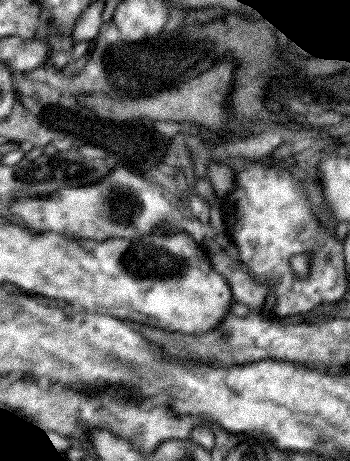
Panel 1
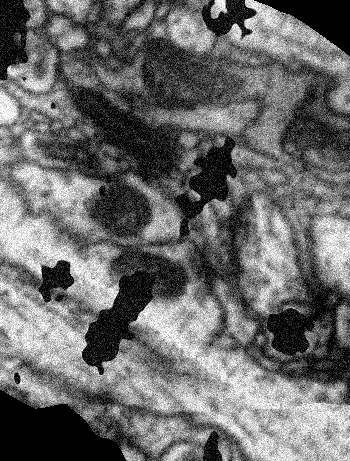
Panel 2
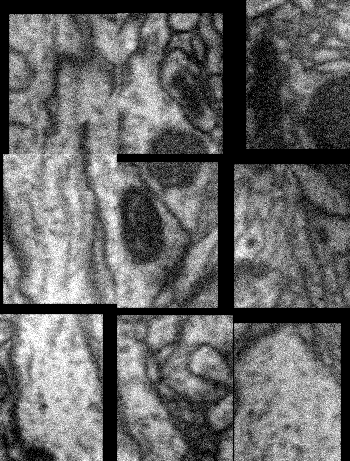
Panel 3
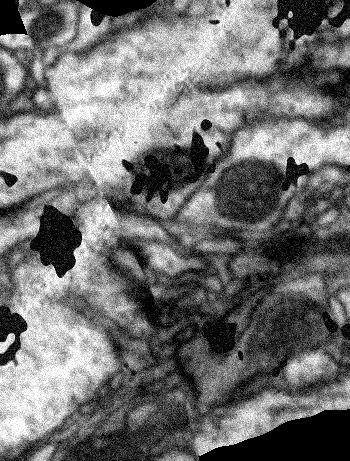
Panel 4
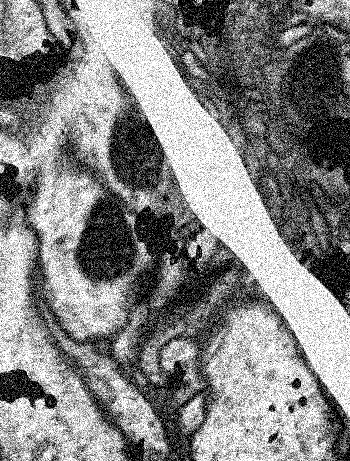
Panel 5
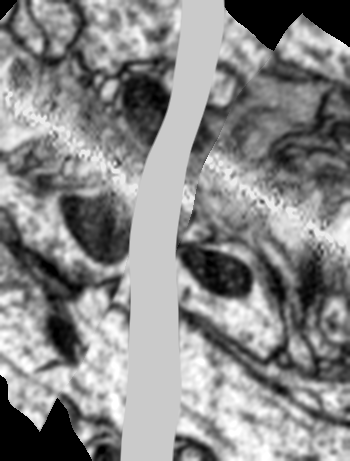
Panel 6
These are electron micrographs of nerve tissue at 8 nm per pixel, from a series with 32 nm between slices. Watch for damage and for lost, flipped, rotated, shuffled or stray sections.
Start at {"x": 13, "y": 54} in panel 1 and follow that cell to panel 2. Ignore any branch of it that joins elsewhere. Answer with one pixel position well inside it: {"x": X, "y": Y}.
{"x": 60, "y": 29}

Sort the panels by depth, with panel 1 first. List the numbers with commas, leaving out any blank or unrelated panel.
1, 2, 3, 4, 5, 6

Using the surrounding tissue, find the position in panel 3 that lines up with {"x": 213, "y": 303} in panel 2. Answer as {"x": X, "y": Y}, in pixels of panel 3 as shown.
{"x": 150, "y": 293}

